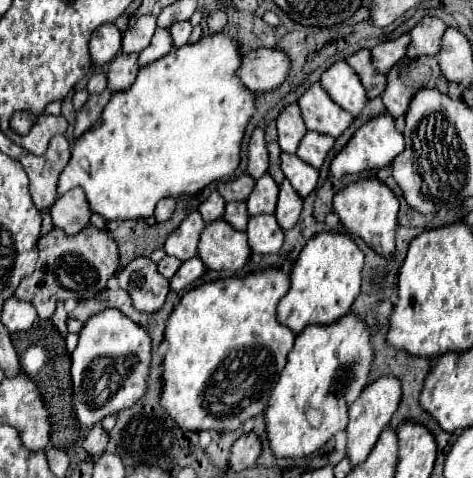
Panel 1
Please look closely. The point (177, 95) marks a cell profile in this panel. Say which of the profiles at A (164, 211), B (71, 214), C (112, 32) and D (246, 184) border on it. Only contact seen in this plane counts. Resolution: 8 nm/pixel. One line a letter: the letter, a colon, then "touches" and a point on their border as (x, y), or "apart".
A: touches (159, 200)
B: touches (84, 196)
C: apart
D: touches (224, 179)

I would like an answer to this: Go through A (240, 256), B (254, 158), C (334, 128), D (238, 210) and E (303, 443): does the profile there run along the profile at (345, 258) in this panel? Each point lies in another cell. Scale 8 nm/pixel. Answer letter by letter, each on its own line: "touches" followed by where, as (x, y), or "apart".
A: apart
B: apart
C: apart
D: apart
E: touches (324, 324)

